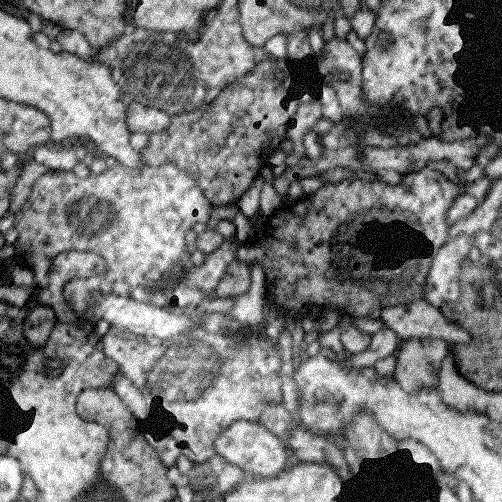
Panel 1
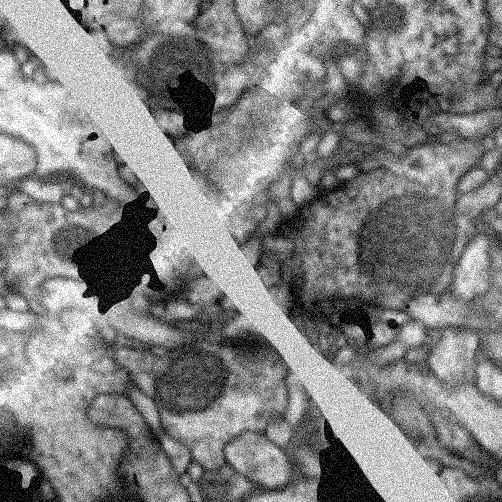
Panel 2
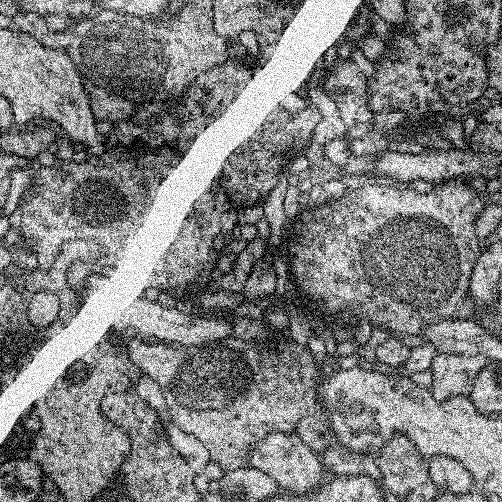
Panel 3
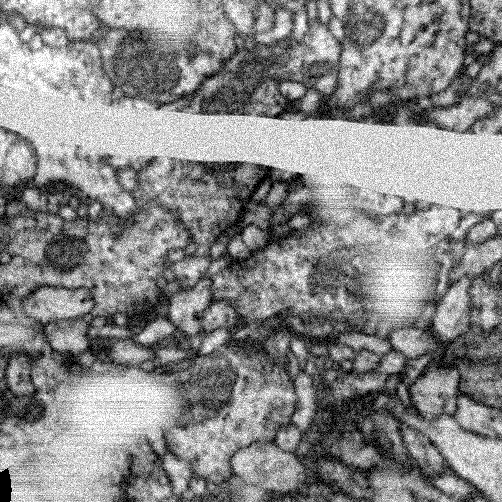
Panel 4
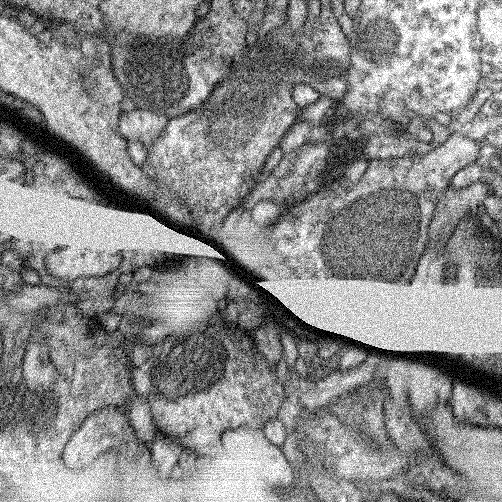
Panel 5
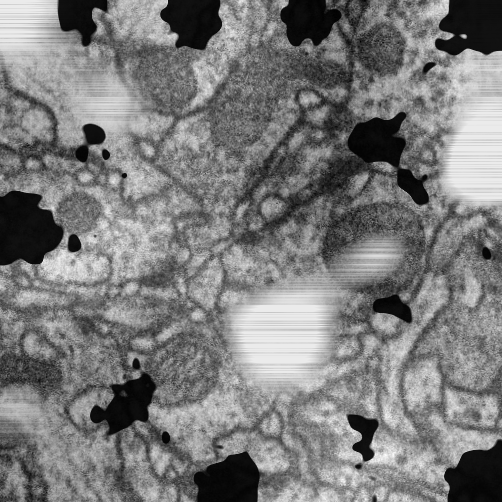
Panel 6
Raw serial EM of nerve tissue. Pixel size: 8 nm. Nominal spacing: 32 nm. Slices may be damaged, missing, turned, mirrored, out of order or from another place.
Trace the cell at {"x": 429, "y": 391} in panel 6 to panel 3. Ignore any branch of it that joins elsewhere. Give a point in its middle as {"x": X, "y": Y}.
{"x": 453, "y": 374}

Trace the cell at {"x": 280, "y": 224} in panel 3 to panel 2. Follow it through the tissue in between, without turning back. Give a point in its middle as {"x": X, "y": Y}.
{"x": 280, "y": 190}

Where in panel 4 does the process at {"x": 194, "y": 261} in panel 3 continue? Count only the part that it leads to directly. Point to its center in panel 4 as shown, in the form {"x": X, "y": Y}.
{"x": 36, "y": 249}

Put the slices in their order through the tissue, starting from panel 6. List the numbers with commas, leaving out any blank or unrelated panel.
6, 5, 4, 2, 1, 3

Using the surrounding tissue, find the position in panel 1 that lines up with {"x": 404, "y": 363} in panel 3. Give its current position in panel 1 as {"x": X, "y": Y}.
{"x": 368, "y": 348}

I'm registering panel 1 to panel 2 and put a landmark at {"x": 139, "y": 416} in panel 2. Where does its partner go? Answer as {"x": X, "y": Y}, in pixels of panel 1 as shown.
{"x": 126, "y": 411}

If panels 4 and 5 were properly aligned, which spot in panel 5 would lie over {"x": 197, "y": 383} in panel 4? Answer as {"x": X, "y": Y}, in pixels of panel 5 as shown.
{"x": 191, "y": 357}

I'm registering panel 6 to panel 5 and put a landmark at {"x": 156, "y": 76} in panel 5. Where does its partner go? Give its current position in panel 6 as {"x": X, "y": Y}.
{"x": 162, "y": 79}

